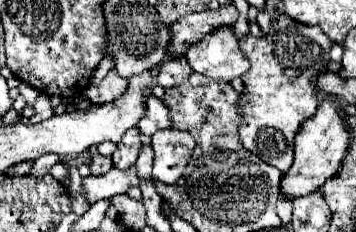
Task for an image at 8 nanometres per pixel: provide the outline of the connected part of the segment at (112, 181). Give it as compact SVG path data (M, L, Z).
M135 165L127 170L111 169L105 175L89 175L89 177L83 177L81 181L83 197L89 201L89 205L93 205L99 199L125 193L129 187L135 187L135 185L139 185Z

